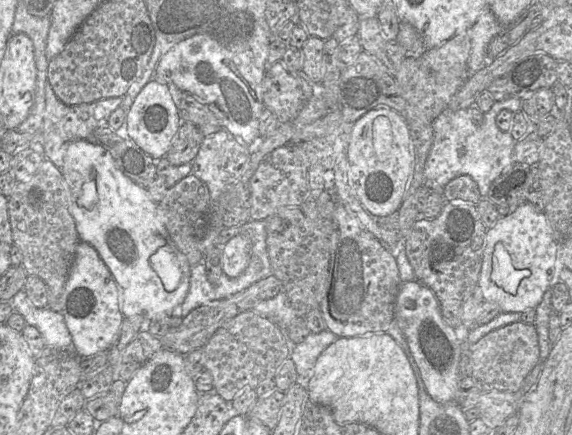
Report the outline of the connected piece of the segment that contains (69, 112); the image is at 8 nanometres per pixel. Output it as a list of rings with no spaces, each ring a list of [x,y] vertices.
[[[49,82],[45,85],[45,111],[43,125],[40,131],[40,139],[44,146],[47,160],[61,169],[68,144],[74,140],[86,140],[98,143],[93,132],[101,127],[107,126],[111,113],[122,104],[121,97],[112,97],[98,100],[92,103],[84,103],[76,106],[68,106],[62,103],[55,95]]]

